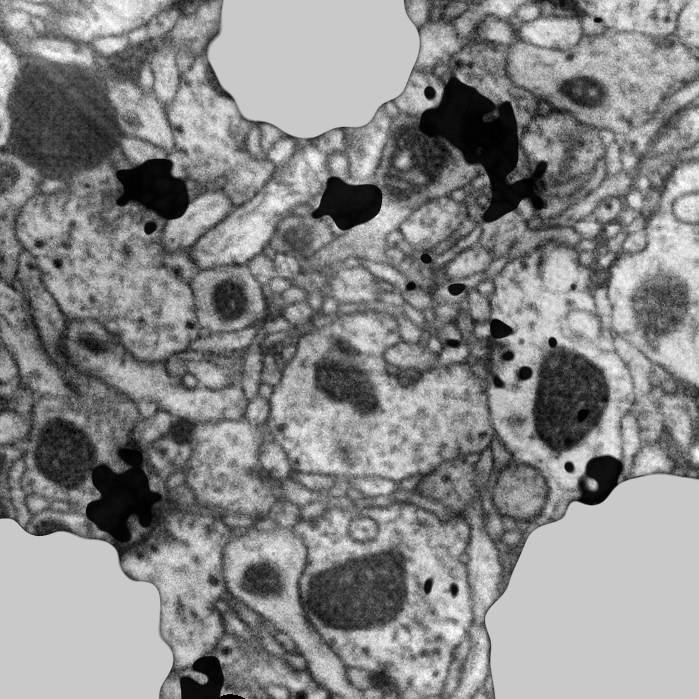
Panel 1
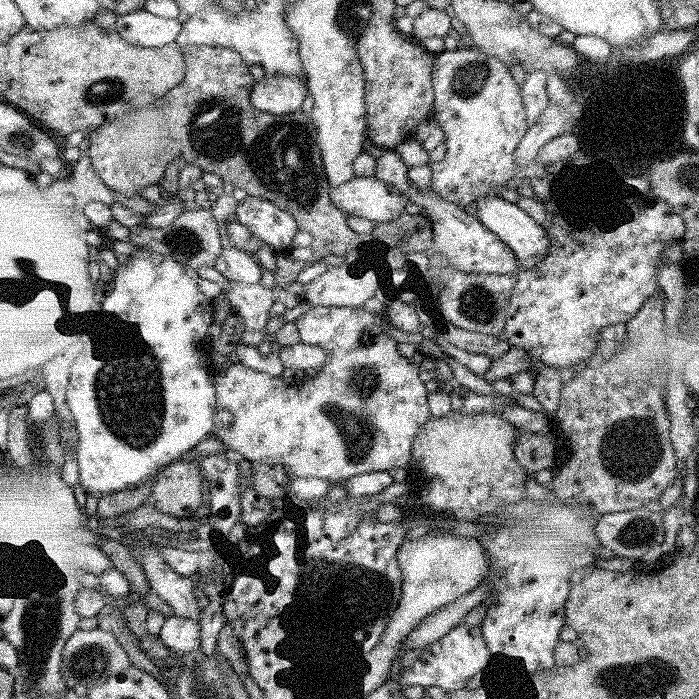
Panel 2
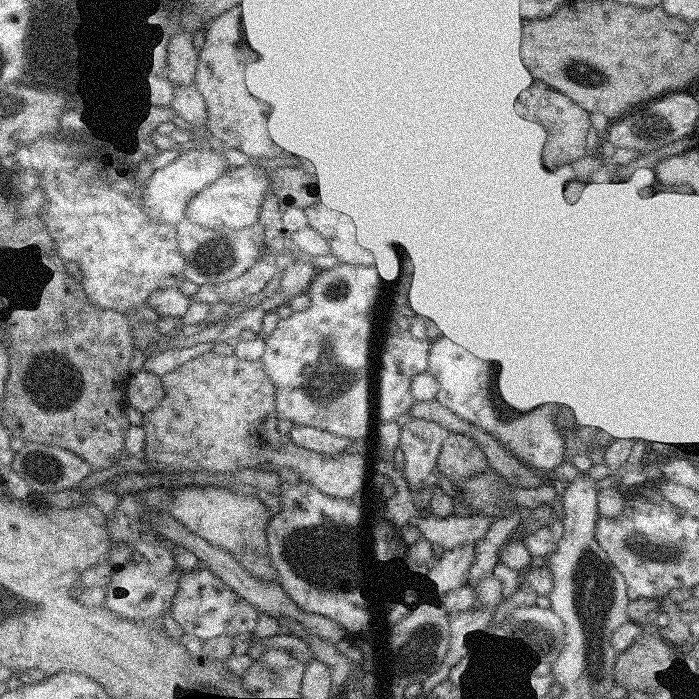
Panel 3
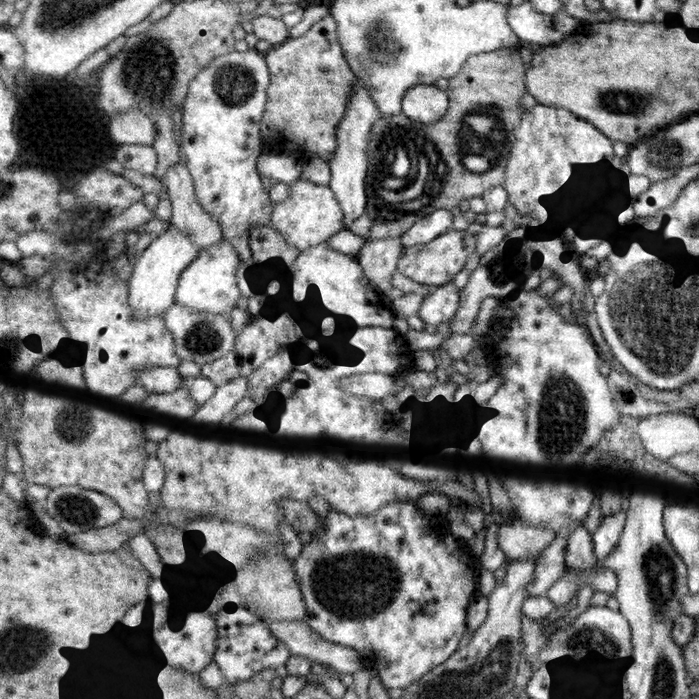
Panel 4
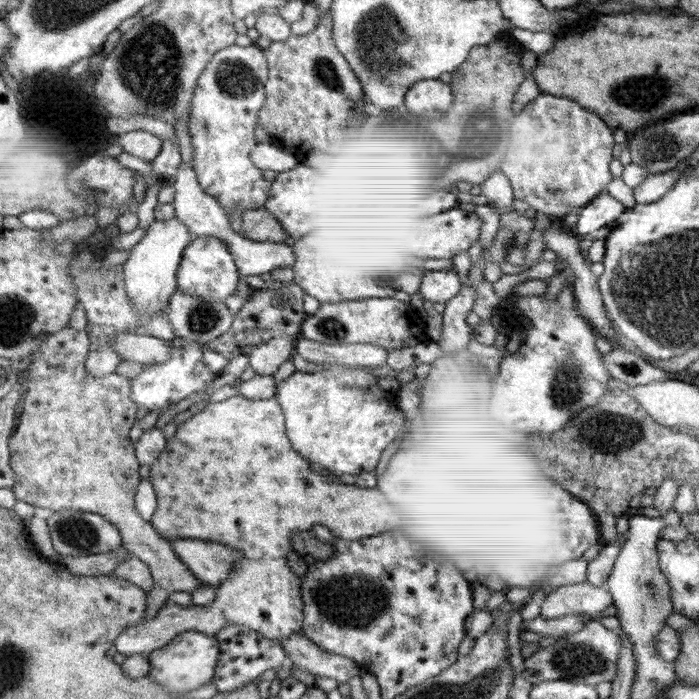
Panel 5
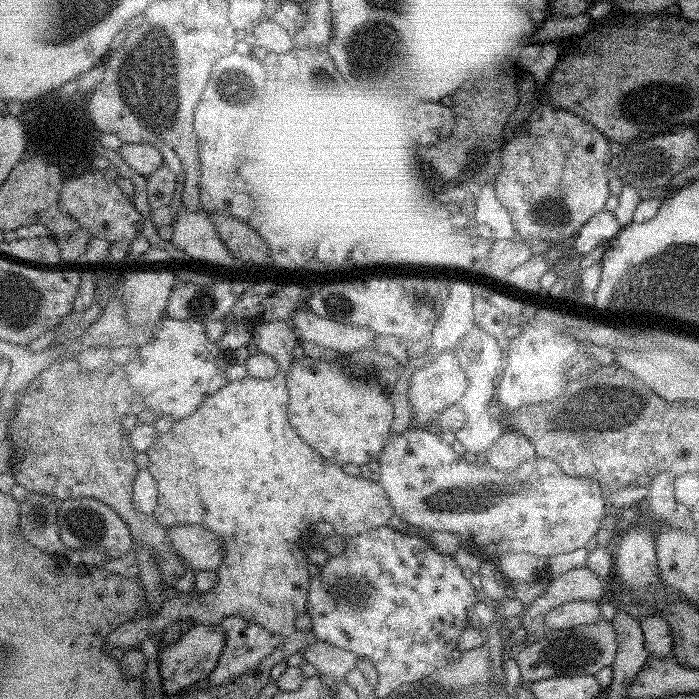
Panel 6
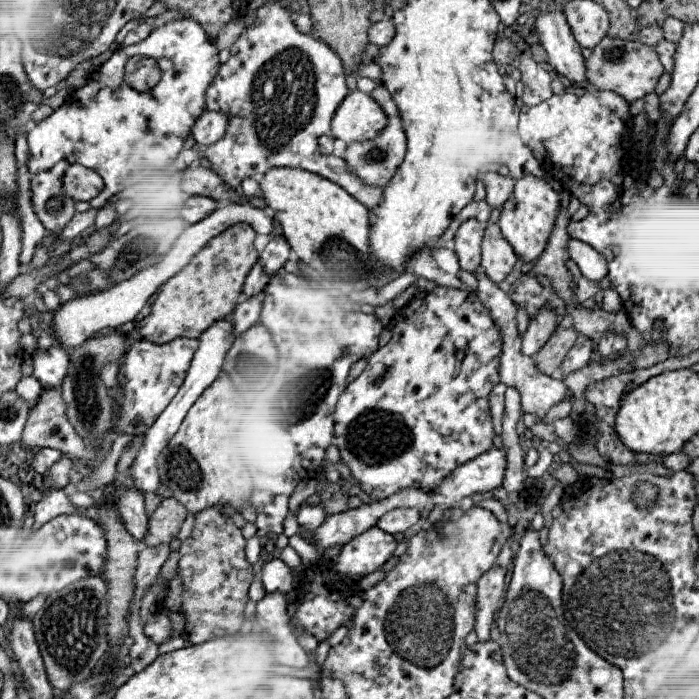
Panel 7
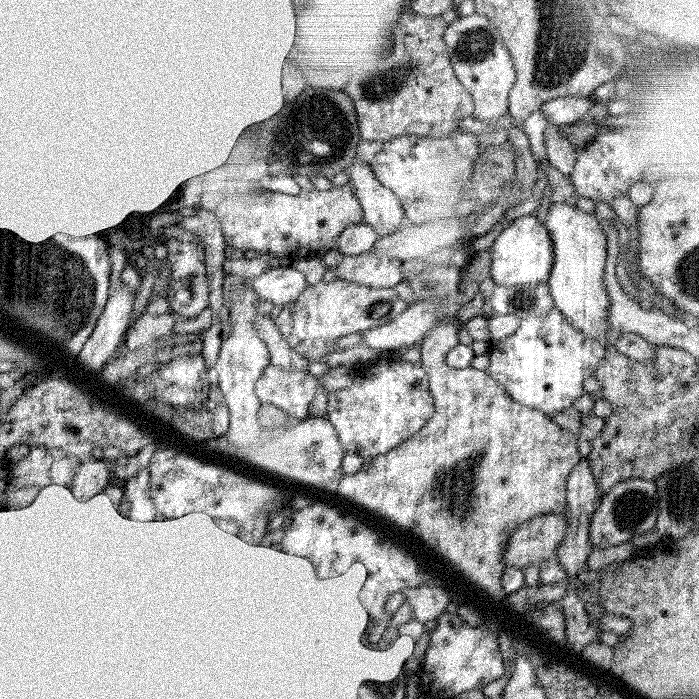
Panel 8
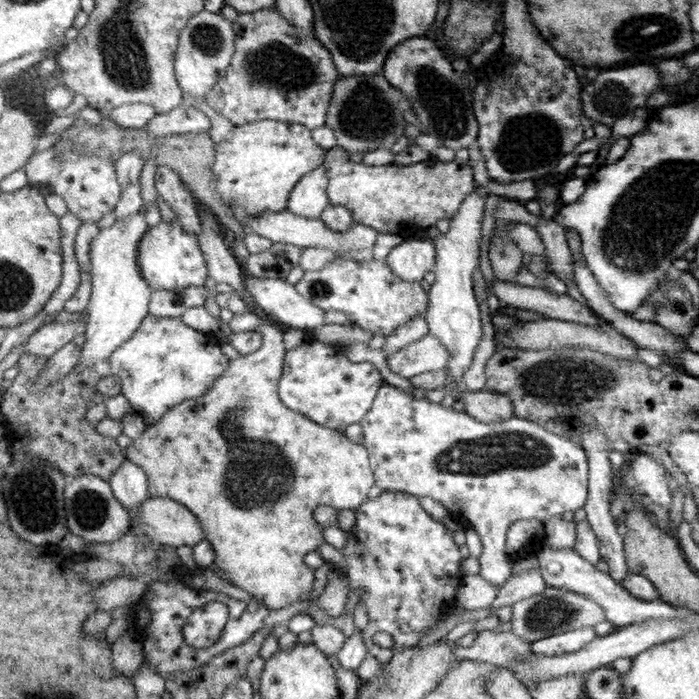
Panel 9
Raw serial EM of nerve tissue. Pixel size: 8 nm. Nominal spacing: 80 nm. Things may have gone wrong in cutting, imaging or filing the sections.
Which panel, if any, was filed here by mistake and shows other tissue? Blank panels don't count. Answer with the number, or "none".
7

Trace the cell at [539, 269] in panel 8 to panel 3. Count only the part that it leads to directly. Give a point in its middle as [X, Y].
[231, 204]

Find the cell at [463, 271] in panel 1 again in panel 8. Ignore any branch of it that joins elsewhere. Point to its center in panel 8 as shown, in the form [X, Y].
[284, 285]

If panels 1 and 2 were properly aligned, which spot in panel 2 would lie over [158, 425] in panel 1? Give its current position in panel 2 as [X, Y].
[540, 425]

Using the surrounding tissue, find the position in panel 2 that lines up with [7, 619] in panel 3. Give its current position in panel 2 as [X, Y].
[646, 686]

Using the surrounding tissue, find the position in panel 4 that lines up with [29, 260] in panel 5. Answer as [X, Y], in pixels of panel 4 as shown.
[24, 287]

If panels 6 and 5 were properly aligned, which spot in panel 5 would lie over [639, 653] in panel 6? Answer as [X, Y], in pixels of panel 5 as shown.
[638, 664]

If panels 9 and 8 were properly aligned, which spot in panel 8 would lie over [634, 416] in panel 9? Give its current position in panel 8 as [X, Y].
[103, 417]

